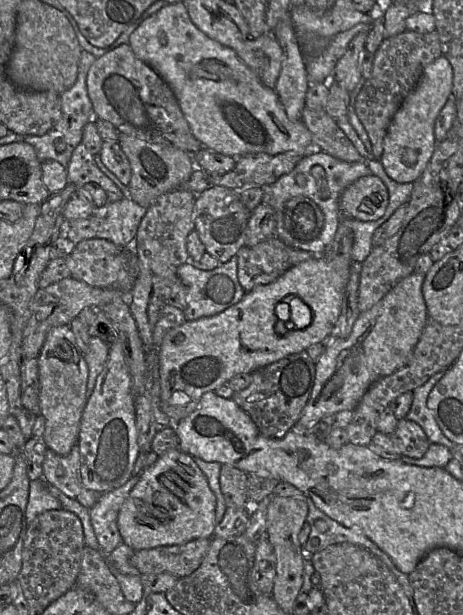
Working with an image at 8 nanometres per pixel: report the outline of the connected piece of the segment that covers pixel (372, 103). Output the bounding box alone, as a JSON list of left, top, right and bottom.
[355,30,442,160]

